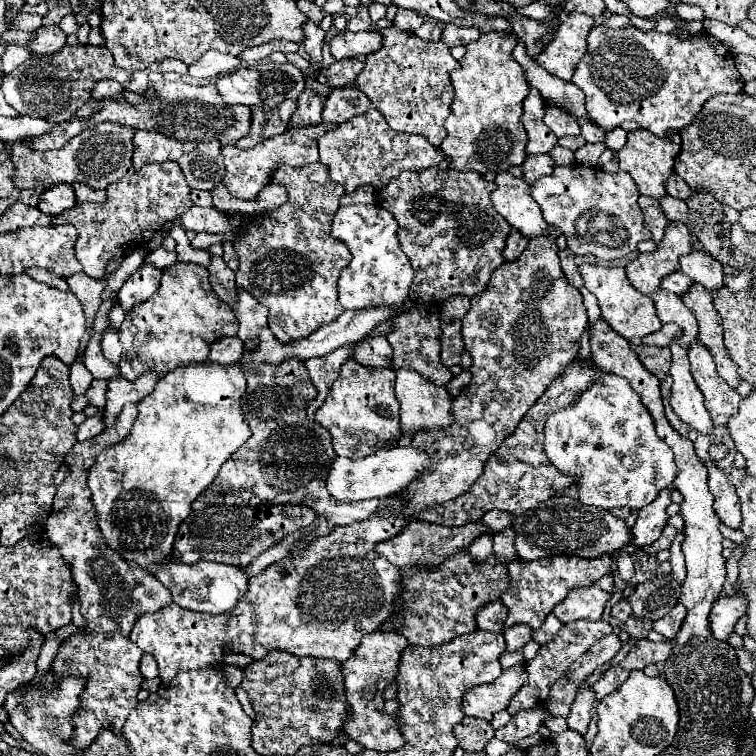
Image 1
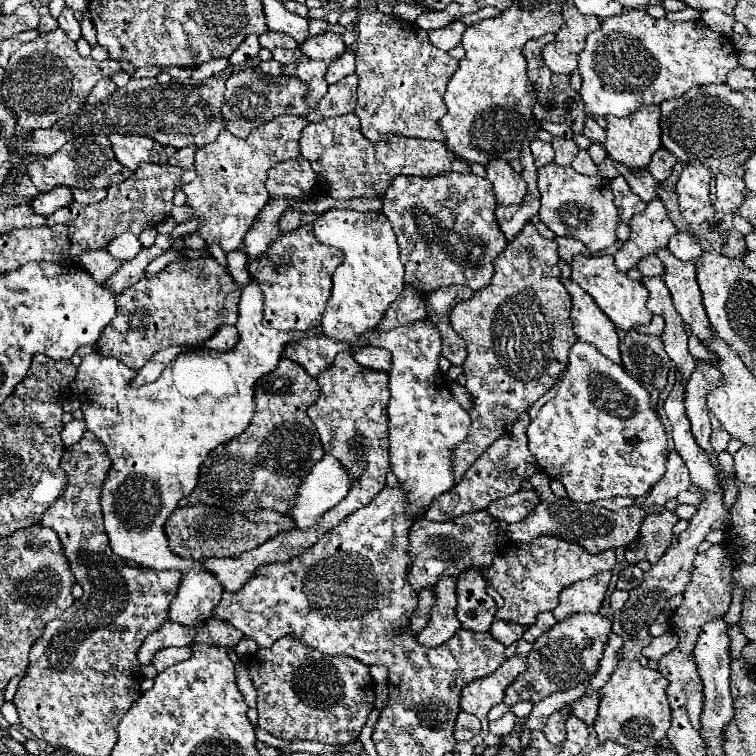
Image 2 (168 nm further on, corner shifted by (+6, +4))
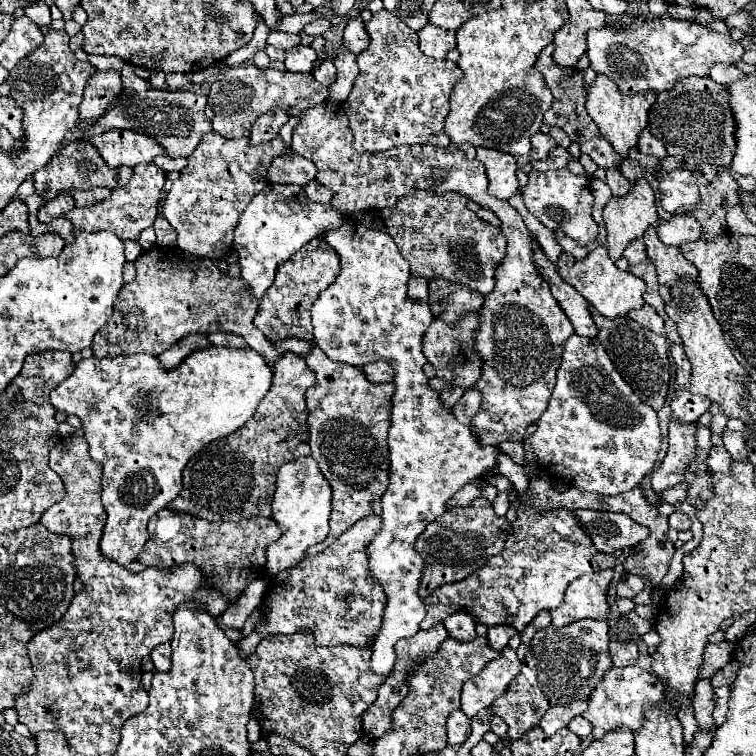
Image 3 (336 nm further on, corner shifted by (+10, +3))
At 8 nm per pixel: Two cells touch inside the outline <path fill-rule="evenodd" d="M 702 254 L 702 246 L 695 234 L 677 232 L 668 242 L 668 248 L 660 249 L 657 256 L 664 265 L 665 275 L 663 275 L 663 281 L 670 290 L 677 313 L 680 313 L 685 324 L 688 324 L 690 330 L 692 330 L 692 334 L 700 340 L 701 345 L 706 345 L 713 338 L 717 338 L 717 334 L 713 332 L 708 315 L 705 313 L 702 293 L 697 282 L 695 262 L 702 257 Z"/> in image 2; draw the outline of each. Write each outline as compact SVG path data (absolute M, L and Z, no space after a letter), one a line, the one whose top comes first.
M677 232L671 237L668 242L668 249L680 261L695 264L697 259L700 259L703 254L702 246L695 234L687 232Z
M668 248L660 249L657 256L664 265L663 281L670 290L674 307L685 324L689 325L692 334L700 340L701 345L717 338L705 313L695 264L680 261Z

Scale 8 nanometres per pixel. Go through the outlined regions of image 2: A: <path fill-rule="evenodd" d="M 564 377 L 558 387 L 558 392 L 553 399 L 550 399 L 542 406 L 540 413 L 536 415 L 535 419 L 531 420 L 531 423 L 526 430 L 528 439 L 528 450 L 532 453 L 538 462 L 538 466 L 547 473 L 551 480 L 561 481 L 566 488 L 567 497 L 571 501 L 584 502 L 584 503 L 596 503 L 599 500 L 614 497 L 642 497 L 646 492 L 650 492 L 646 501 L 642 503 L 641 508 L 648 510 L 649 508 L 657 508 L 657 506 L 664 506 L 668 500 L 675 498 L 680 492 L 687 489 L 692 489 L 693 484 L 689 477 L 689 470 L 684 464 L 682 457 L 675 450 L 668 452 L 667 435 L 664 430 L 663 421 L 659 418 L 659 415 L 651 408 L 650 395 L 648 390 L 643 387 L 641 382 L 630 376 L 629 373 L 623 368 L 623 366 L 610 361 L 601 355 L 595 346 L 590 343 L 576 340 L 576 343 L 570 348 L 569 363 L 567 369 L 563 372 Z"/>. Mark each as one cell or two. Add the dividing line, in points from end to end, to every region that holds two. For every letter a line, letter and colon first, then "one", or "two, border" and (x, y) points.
A: two, border (669, 452), (666, 455), (665, 472), (649, 490)

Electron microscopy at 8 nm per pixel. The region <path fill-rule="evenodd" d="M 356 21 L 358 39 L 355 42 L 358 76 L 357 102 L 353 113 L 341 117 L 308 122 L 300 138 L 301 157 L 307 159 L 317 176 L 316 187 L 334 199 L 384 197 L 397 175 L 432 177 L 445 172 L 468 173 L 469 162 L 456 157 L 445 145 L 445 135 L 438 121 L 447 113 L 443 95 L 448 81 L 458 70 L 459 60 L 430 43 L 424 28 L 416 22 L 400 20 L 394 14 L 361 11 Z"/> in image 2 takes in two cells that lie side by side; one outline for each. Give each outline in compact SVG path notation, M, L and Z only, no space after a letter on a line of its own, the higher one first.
M361 11L360 15L356 21L358 39L354 49L355 74L359 83L356 108L353 113L360 118L361 133L374 143L382 141L391 134L445 142L445 135L438 121L447 113L443 95L446 93L448 81L458 70L459 60L434 47L425 29L416 25L416 22L400 20L394 14L386 15L380 11L373 13Z
M347 113L341 117L328 118L316 122L308 122L302 130L300 138L301 157L307 159L317 176L316 187L334 199L353 199L355 197L380 198L384 197L388 186L392 184L397 175L408 175L418 177L432 177L445 172L468 173L469 162L456 157L447 149L445 142L429 139L410 138L391 134L380 142L369 141L361 133L360 118L356 113Z

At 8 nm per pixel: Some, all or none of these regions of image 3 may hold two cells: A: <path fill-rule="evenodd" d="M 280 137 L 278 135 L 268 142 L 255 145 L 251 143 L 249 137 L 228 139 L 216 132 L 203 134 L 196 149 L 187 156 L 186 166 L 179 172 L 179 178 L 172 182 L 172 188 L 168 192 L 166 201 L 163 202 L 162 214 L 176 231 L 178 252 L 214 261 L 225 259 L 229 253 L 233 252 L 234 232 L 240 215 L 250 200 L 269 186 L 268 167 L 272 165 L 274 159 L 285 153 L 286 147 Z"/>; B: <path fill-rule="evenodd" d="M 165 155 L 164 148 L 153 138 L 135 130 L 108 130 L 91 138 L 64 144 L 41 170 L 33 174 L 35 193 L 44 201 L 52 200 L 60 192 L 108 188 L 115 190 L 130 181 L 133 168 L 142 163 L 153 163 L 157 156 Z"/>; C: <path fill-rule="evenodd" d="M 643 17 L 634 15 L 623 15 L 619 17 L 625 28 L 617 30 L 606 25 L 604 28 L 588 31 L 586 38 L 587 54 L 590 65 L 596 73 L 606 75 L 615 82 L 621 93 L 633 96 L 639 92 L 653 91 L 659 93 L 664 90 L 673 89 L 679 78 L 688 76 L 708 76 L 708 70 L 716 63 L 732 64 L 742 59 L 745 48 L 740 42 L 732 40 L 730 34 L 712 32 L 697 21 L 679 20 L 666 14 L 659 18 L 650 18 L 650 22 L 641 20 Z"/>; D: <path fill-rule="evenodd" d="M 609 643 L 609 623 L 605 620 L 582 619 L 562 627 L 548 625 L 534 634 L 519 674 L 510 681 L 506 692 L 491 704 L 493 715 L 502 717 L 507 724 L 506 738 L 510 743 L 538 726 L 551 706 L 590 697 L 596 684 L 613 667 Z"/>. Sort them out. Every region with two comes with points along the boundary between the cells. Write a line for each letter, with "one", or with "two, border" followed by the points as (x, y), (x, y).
A: one
B: two, border (84, 140), (95, 147), (97, 153), (108, 166), (128, 165), (132, 169)
C: one
D: one

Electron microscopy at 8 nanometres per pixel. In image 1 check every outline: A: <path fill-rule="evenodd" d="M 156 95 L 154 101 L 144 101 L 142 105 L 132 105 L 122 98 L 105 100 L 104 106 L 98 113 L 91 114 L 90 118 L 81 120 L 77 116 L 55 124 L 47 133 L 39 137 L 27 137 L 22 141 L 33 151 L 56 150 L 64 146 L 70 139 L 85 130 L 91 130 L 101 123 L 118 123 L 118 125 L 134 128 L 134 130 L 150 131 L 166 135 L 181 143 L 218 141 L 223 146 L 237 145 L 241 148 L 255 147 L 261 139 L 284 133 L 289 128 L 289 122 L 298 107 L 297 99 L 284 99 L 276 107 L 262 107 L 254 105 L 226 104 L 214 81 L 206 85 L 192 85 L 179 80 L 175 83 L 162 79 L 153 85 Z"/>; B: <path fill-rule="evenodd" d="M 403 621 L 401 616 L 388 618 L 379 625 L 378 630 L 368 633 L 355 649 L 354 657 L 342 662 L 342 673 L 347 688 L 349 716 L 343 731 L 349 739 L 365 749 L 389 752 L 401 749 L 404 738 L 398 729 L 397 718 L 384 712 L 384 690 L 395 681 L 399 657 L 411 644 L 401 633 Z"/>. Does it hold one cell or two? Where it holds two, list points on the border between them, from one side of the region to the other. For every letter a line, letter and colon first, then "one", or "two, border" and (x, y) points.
A: two, border (249, 106), (250, 126), (245, 135), (235, 144)
B: one

